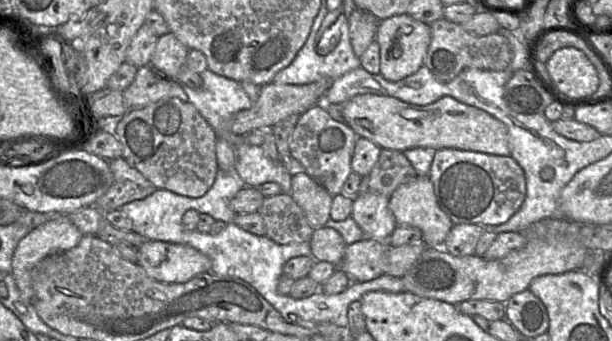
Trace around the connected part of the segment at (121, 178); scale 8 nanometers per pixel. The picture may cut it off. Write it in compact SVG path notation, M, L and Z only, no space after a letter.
M124 158L110 160L109 166L114 175L114 181L108 191L93 205L103 214L118 210L132 201L144 199L157 189Z

